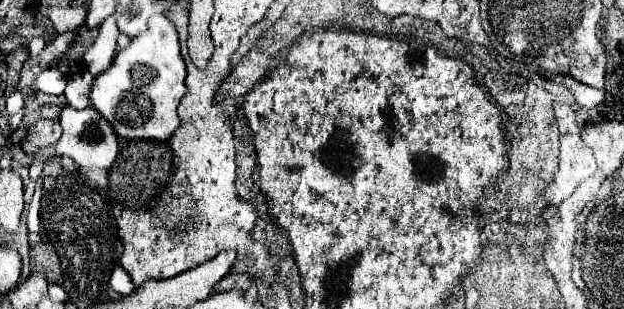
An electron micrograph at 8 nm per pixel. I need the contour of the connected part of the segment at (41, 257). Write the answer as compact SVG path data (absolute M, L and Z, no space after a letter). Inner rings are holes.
M37 244L29 252L31 272L43 272L51 284L61 284L61 262L53 244Z

